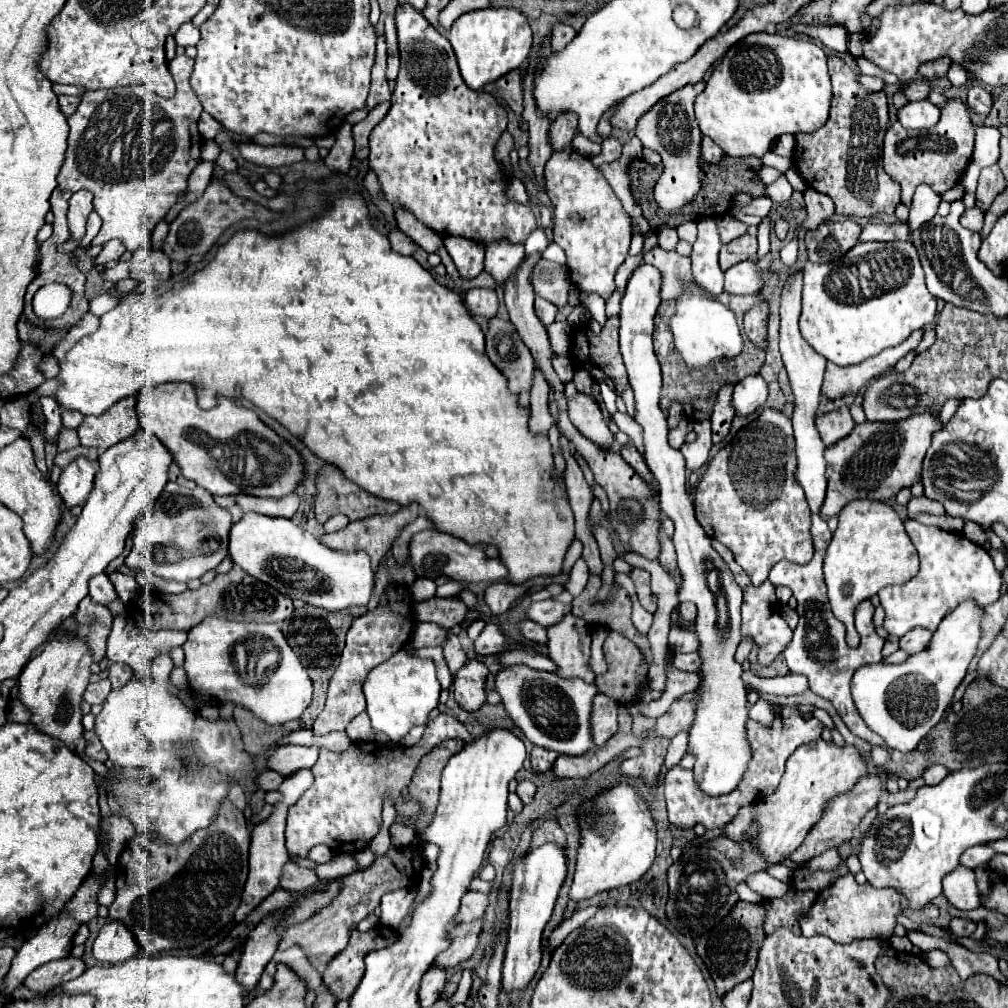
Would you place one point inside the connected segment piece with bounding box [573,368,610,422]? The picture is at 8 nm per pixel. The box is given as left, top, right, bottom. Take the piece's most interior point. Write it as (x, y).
(584, 383)

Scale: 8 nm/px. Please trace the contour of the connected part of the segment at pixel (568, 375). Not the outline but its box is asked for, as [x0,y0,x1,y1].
[554,356,572,384]

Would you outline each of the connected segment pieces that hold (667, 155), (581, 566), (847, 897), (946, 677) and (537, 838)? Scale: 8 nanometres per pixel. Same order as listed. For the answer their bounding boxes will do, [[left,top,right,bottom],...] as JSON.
[[636,82,704,212],[565,557,588,597],[800,874,900,944],[852,600,984,752],[532,820,566,848]]

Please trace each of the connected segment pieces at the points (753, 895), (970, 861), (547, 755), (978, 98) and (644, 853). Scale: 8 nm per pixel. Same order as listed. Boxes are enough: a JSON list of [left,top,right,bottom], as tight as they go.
[[736,883,763,903],[960,846,996,868],[530,746,560,774],[968,86,992,114],[568,784,656,904]]

